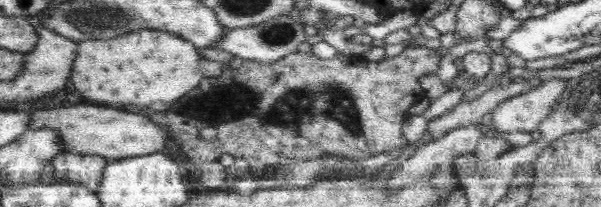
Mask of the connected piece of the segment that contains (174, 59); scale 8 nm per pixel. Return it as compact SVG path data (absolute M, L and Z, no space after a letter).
M151 28L126 32L123 36L124 38L104 40L104 44L94 44L92 40L88 44L76 42L76 47L80 44L78 50L80 54L74 60L76 66L72 66L70 77L74 88L83 98L100 104L120 104L120 106L127 106L127 109L130 108L130 104L136 104L136 106L146 106L154 112L162 112L162 110L170 110L172 104L198 88L200 82L204 80L205 76L199 67L202 59L199 48L191 42L172 35L171 32L152 31Z

